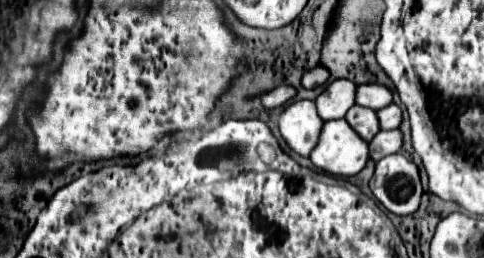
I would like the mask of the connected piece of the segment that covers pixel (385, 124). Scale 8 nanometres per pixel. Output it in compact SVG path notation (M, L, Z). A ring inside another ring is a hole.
M388 104L388 106L380 108L376 114L380 120L380 130L394 130L402 122L402 112L396 104Z

